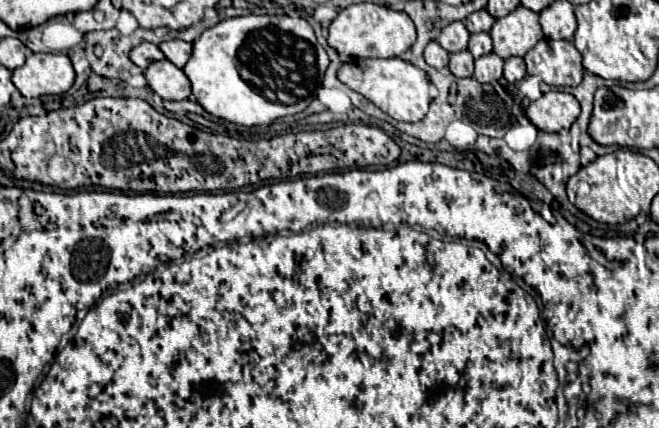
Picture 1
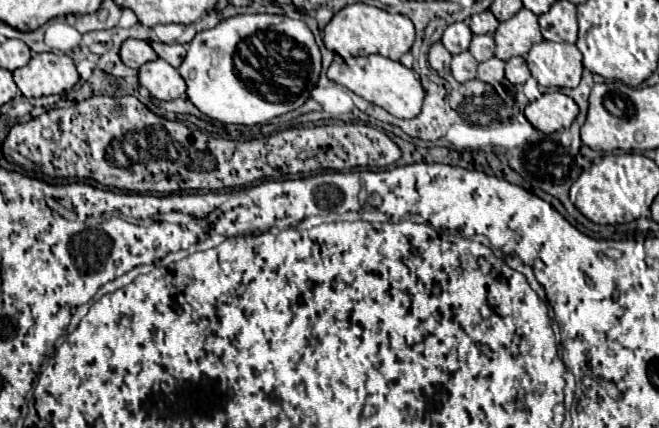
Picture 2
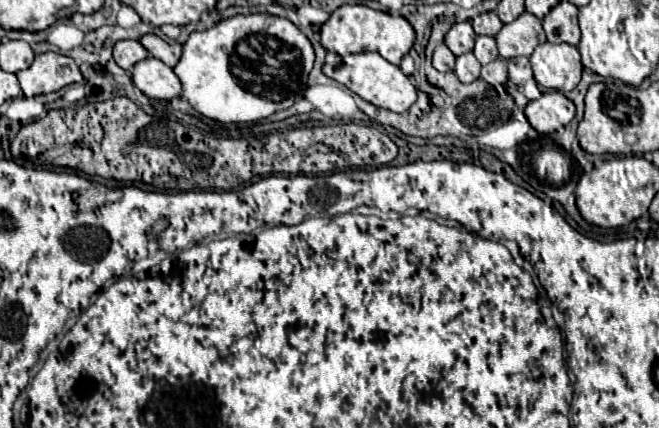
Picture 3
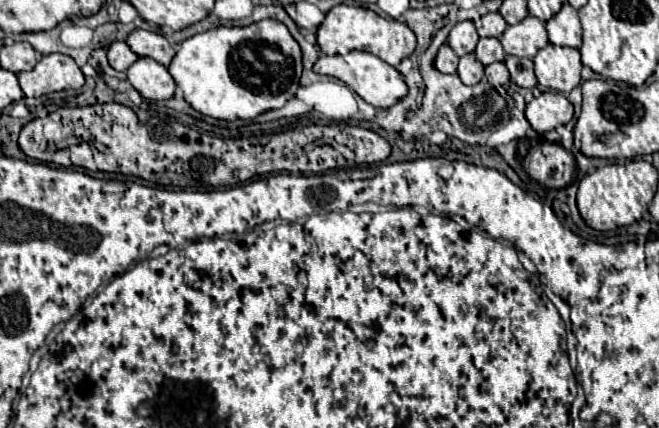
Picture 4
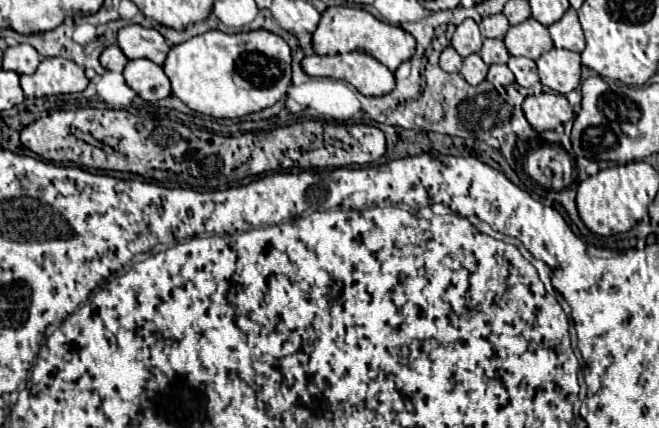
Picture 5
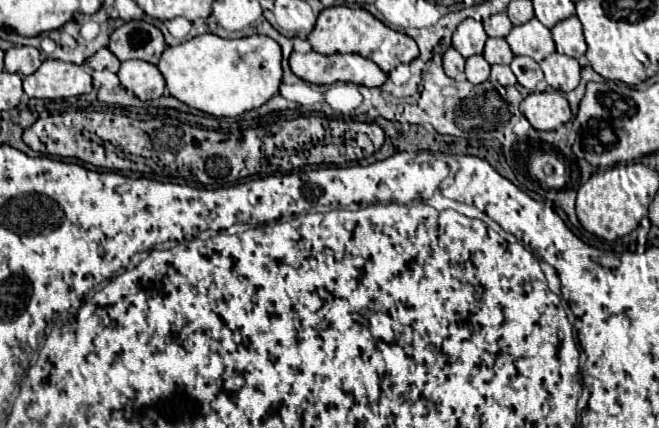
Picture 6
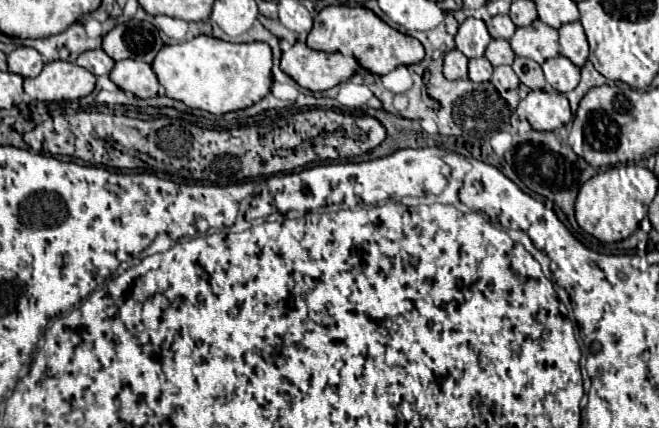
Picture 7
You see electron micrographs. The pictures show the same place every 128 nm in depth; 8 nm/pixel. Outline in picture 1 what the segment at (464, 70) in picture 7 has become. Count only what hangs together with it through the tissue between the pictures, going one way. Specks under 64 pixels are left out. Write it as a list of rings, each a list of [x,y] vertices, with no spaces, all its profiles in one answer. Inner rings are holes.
[[[430,42],[430,44],[426,46],[426,50],[424,50],[424,58],[426,58],[426,62],[428,62],[432,68],[442,70],[442,68],[448,66],[450,54],[448,54],[438,42]]]

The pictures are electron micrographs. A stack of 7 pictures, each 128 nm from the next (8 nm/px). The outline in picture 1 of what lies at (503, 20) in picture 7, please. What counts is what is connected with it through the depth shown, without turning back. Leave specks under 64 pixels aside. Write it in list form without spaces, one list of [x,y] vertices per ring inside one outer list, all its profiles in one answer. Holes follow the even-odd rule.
[[[486,10],[472,12],[472,14],[464,20],[464,26],[468,28],[468,32],[490,32],[492,24],[494,24],[494,18],[492,18]]]

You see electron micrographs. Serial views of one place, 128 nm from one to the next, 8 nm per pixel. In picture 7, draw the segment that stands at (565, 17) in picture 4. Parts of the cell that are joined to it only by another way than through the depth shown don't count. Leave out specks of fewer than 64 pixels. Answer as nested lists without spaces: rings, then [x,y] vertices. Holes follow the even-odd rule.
[[[580,22],[564,24],[560,30],[560,48],[562,56],[566,56],[576,66],[584,66],[588,58],[588,40],[584,36],[584,28]]]

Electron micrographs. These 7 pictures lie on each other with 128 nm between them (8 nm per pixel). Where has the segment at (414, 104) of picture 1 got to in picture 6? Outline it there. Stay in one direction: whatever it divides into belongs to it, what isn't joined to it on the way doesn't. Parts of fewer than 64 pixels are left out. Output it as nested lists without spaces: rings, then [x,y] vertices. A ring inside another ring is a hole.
[[[314,50],[302,54],[292,52],[290,70],[316,86],[328,86],[334,82],[354,82],[370,88],[384,84],[386,74],[368,58],[360,54],[332,54],[324,56]]]

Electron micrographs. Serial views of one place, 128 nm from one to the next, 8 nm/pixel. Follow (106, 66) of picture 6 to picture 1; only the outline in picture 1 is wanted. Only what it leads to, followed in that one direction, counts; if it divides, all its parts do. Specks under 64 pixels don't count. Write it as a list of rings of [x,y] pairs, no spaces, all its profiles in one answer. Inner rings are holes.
[[[142,42],[138,44],[136,48],[130,50],[130,60],[140,66],[142,70],[150,64],[150,62],[156,62],[156,60],[162,60],[164,54],[160,52],[160,48],[156,44],[150,44],[150,42]]]

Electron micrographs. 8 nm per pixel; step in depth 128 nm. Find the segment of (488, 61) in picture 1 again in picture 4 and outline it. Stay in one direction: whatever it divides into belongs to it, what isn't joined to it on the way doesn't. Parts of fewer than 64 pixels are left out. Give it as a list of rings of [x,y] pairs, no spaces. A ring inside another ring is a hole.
[[[494,62],[490,66],[486,66],[486,78],[492,86],[502,86],[502,84],[508,84],[510,82],[510,72],[508,68],[504,66],[504,62]]]

